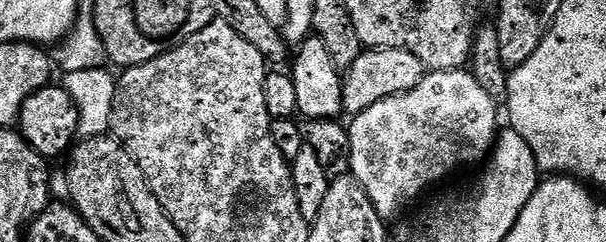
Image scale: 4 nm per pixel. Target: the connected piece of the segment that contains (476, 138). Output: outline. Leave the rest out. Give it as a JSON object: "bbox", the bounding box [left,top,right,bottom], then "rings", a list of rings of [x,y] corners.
{"bbox":[348,69,499,223],"rings":[[[448,69],[442,73],[436,71],[426,72],[423,80],[411,91],[400,93],[394,97],[388,97],[382,101],[377,101],[375,107],[367,107],[367,111],[356,114],[356,116],[350,120],[353,122],[348,122],[349,169],[351,170],[351,175],[363,187],[363,191],[371,199],[371,203],[375,207],[377,214],[381,216],[382,221],[386,223],[396,222],[398,220],[396,217],[399,216],[408,205],[415,204],[428,189],[433,189],[440,181],[447,180],[456,169],[461,169],[464,165],[478,164],[477,166],[480,166],[482,162],[488,158],[489,154],[493,152],[494,144],[499,136],[497,111],[499,111],[499,105],[491,99],[490,95],[487,95],[486,91],[483,91],[483,87],[476,82],[472,72],[466,71],[465,69]]]}

